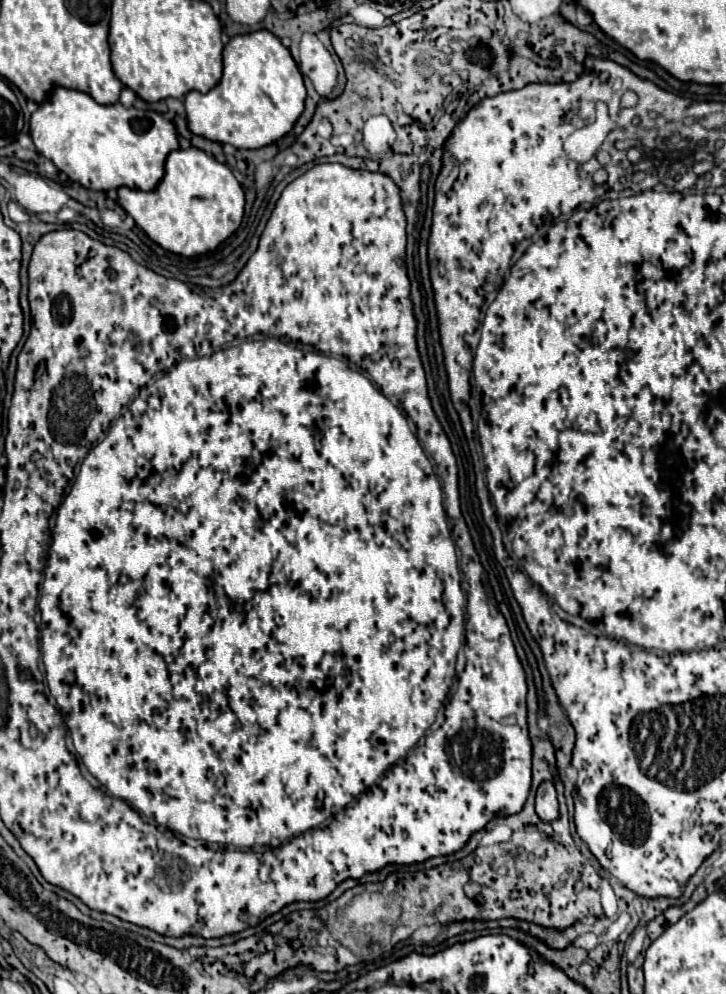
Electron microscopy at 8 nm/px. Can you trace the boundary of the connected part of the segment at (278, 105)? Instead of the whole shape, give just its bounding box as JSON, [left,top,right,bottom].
[184,29,306,149]

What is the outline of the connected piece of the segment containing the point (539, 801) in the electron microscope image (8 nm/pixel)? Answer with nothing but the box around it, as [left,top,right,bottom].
[536,781,560,823]

